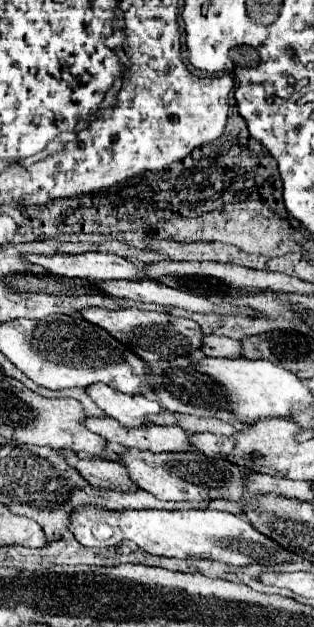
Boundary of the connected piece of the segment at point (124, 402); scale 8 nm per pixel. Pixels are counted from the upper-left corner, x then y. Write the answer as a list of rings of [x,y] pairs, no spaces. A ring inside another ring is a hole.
[[[101,383],[89,385],[89,389],[85,389],[85,391],[109,417],[117,419],[125,427],[147,425],[147,415],[163,411],[155,399],[147,399],[143,395],[131,397],[117,389],[101,385]]]

